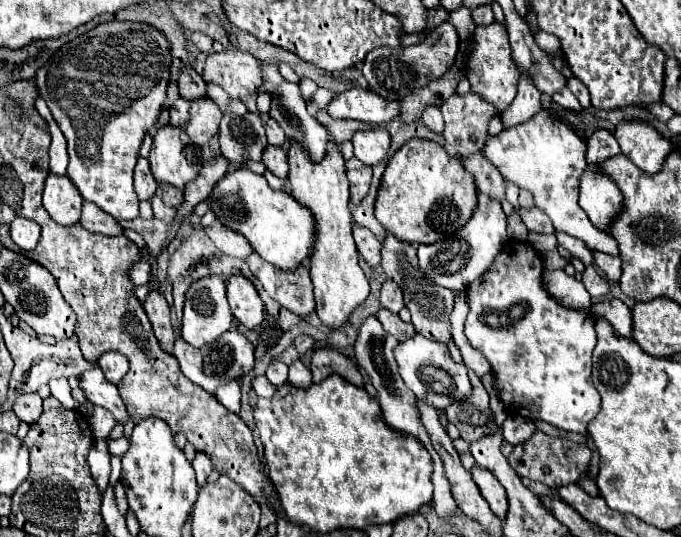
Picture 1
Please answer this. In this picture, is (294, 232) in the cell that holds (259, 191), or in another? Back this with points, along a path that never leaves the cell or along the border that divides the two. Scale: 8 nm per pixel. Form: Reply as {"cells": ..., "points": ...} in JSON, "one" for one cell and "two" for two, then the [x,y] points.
{"cells":"one","points":[[272,215]]}

